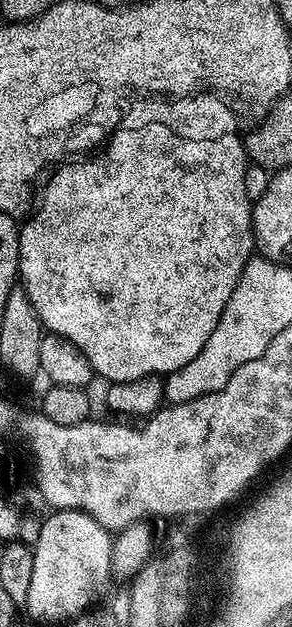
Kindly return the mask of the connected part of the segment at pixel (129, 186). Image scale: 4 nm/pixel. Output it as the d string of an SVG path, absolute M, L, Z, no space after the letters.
M143 128L143 132L123 132L115 136L111 152L100 151L95 155L60 163L50 173L51 181L43 188L43 201L39 209L38 204L34 209L35 217L33 212L26 221L28 224L24 223L19 230L18 279L21 287L29 294L33 310L37 310L44 329L69 338L73 346L80 348L85 358L89 358L91 371L96 377L102 377L112 384L133 382L146 376L162 377L193 362L193 358L201 354L205 342L209 342L209 334L213 334L213 326L217 326L225 310L225 302L229 302L229 294L233 294L241 278L241 270L245 270L256 251L255 231L251 225L253 200L247 197L247 150L238 135L187 144L187 140L175 140L167 128Z

